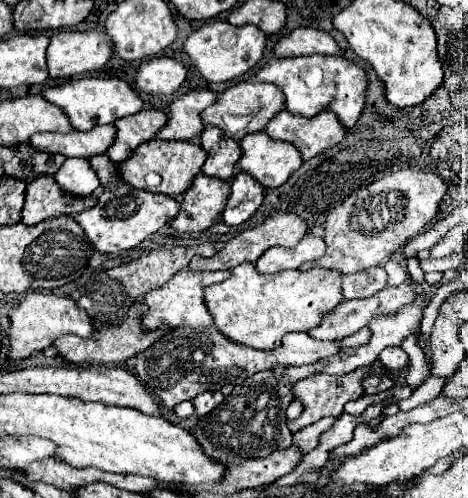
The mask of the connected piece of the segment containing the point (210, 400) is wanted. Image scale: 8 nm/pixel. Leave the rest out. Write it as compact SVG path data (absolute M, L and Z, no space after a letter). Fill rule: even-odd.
M206 391L206 393L198 395L192 403L196 407L196 415L206 415L212 409L216 409L222 401L224 401L224 395L220 391Z

